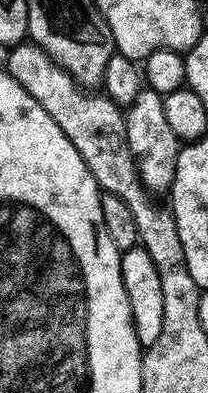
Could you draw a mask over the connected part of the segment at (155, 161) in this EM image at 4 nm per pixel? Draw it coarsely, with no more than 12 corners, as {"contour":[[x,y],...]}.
{"contour":[[144,86],[124,112],[141,180],[171,189],[182,142],[163,96]]}

